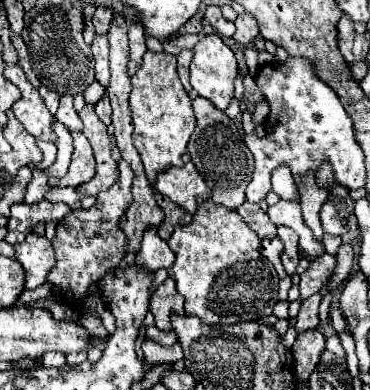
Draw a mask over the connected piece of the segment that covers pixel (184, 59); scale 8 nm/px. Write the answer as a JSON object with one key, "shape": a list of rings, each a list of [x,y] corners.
{"shape":[[[192,49],[180,51],[180,55],[178,55],[178,75],[180,75],[180,81],[184,83],[188,93],[192,93],[190,83],[188,83],[188,65],[190,65],[190,61],[192,61]]]}

